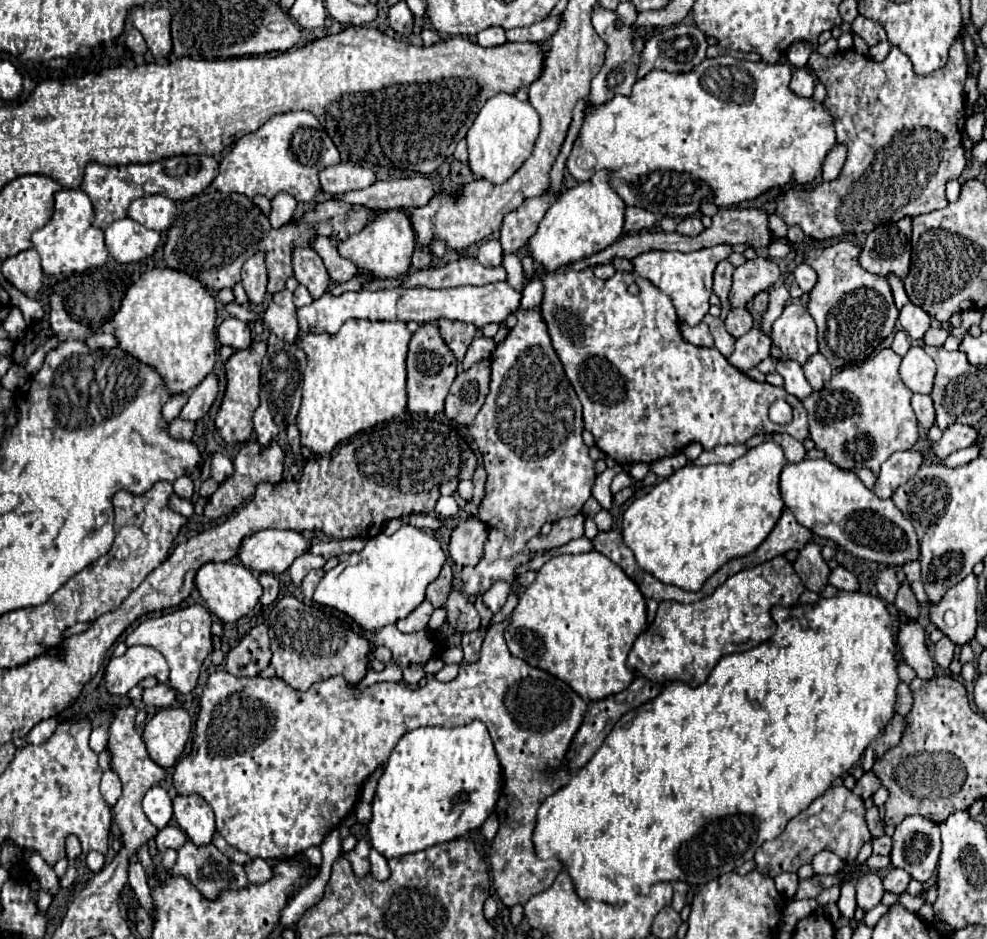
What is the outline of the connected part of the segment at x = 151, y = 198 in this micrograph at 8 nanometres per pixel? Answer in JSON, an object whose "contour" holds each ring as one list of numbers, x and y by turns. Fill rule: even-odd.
{"contour":[[145,195,131,203,127,217,161,233,173,225,175,203,165,195]]}

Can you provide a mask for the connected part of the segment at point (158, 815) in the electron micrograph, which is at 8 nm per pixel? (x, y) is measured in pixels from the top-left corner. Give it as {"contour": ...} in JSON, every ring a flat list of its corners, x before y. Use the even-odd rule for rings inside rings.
{"contour":[[159,785,151,787,143,799,143,811,147,815,147,819,157,827,157,829,163,829,171,815,173,815,173,809,171,809,171,797,167,795,165,789,161,789]]}

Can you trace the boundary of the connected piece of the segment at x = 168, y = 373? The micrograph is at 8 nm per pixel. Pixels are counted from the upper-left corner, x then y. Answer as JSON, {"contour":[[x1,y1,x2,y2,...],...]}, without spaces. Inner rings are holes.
{"contour":[[155,267,155,269,145,271,135,283,129,285,129,289,127,289,127,293,125,293,125,297,123,297,123,301,121,301,121,307,119,307,119,311,115,313,115,317,111,319,111,323,113,323,113,327,115,327,115,337,119,339,119,347,121,347,123,351,131,353,133,357,137,357,139,361,143,361,143,363,147,363,147,365,153,365,153,367,161,373,161,377,165,379,165,385,167,385,167,389,169,389,171,395,193,391,193,389,213,371,213,365,215,365,215,359,217,359,217,345,215,345,215,339,217,339,217,337,215,337,215,327,217,327,217,301,215,301,213,293,211,293,197,277,193,277,193,275,189,275,189,273,173,271,173,269,169,269,169,267]]}

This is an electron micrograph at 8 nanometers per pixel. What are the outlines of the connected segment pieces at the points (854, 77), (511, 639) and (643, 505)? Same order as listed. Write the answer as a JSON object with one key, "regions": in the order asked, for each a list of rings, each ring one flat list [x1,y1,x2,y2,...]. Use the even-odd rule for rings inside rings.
{"regions":[[[959,35,953,43,953,47,949,49,949,59,947,59,947,65,933,71,931,75,917,75,913,71,913,65,909,61,909,57,905,53,901,53,899,47,891,47,889,55,883,59,883,61,873,61,871,57,865,57,853,49,847,49,847,51,837,51,835,55,831,57,823,57,819,55,817,51,811,53,809,57,809,63,807,67,811,71,815,71,815,75,819,77,821,83,825,83,827,87,827,97,823,101,823,105,829,109,831,117,833,117,833,125,835,125,835,131,837,131,837,143,843,143,847,145,849,149,849,155,847,155,847,163,841,171,841,175,835,179,835,181,829,181,829,183,821,183,819,187,809,187,809,189,789,189,785,195,781,195,777,199,777,215,791,227,791,225,799,225,803,229,805,235,815,235,815,239,837,239,837,237,843,237,843,231,847,233,869,233,873,231,875,227,879,227,879,221,885,225,885,223,895,223,903,217,917,217,917,215,923,215,923,213,931,213,935,209,943,209,947,207,947,197,945,197,945,183,949,179,957,179,965,165,967,165,967,159,965,159,965,147,961,143,961,137,963,137,963,129,965,129,965,95,963,95,963,81,967,77,967,63,965,63,965,51,963,51,963,37]],[[597,551,583,555,565,553,551,557,537,571,535,581,519,595,519,603,505,629,505,641,513,657,525,659,525,663,541,671,549,671,585,701,597,701,623,691,635,679,627,669,627,655,633,647,633,639,643,631,645,621,645,599,635,581,629,579,621,567]],[[767,439,751,447,743,457,727,465,685,465,671,477,659,481,647,495,635,499,623,515,623,539,635,553,637,565,655,579,681,587,685,591,699,591,701,585,725,563,745,557,755,551,779,521,785,503,781,499,779,477,787,457,783,447]]]}

